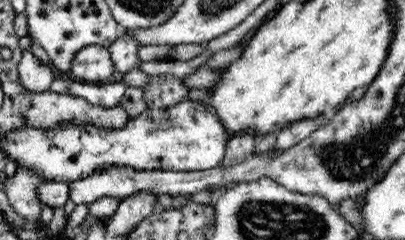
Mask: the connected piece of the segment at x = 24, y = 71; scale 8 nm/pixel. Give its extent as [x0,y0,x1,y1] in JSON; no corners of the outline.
[18,50,57,92]

